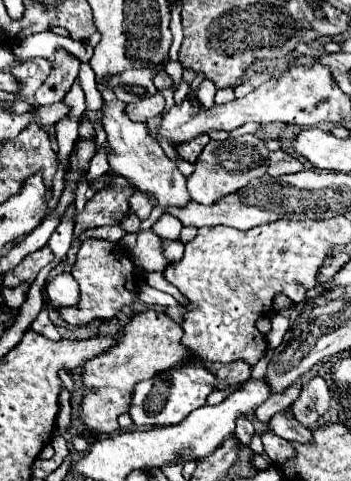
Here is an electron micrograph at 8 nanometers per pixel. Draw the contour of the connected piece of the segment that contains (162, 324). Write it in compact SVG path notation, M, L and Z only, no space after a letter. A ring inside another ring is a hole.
M143 312L131 318L127 326L121 328L121 342L109 354L101 354L101 358L93 358L83 366L83 410L81 420L99 432L111 434L119 430L117 418L125 414L131 406L133 388L141 380L149 380L163 372L179 370L193 362L193 354L187 346L181 346L183 328L173 322L163 312Z

